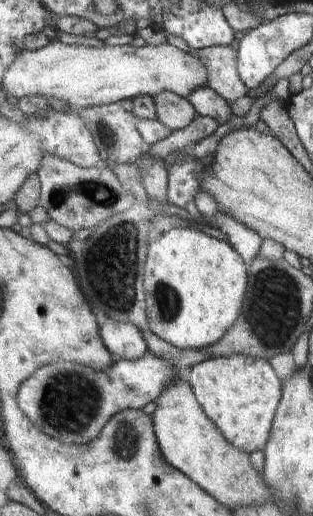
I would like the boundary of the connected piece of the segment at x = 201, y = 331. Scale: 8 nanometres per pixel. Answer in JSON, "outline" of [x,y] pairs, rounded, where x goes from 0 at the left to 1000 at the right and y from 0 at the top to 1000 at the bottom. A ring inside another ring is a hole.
{"outline":[[[559,442],[498,452],[476,475],[466,517],[482,640],[578,676],[655,676],[764,618],[796,554],[770,494],[722,467],[642,448]]]}

